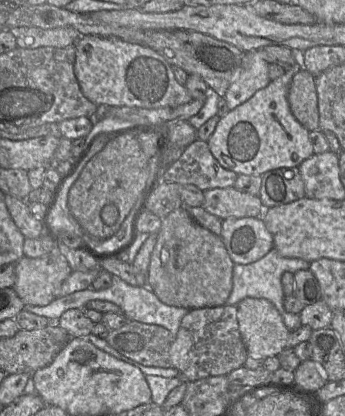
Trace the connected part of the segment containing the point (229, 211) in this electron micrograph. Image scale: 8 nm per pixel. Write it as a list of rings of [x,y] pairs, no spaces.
[[[234,186],[204,191],[202,208],[222,220],[259,217],[264,211],[259,196],[237,190]]]

